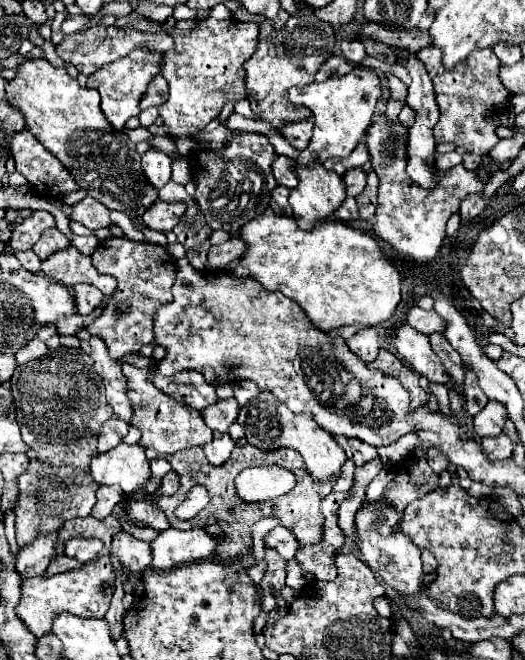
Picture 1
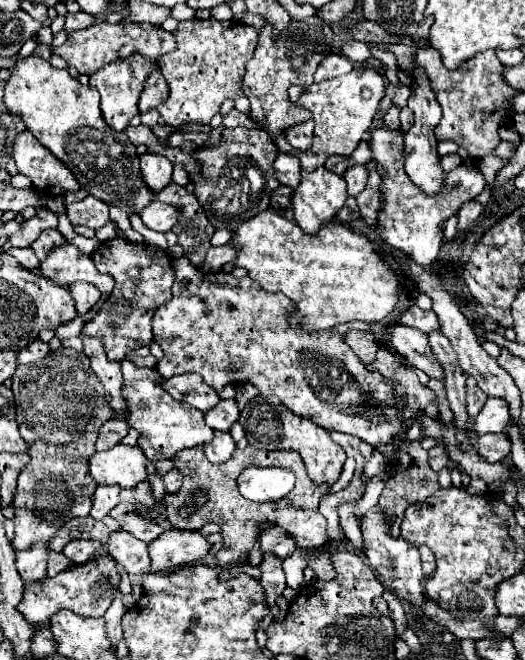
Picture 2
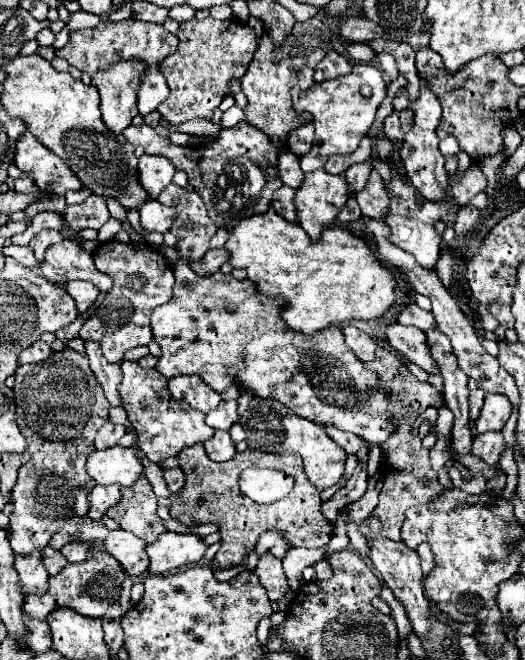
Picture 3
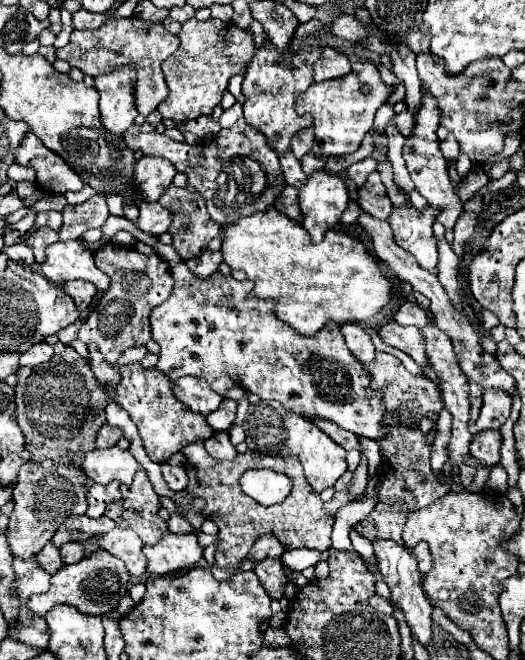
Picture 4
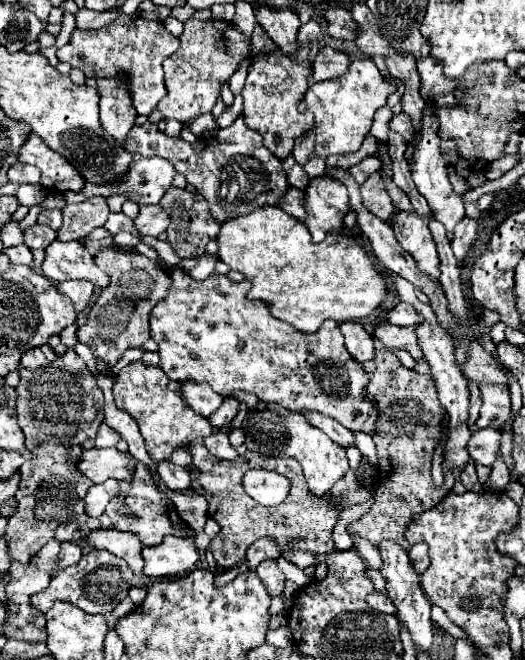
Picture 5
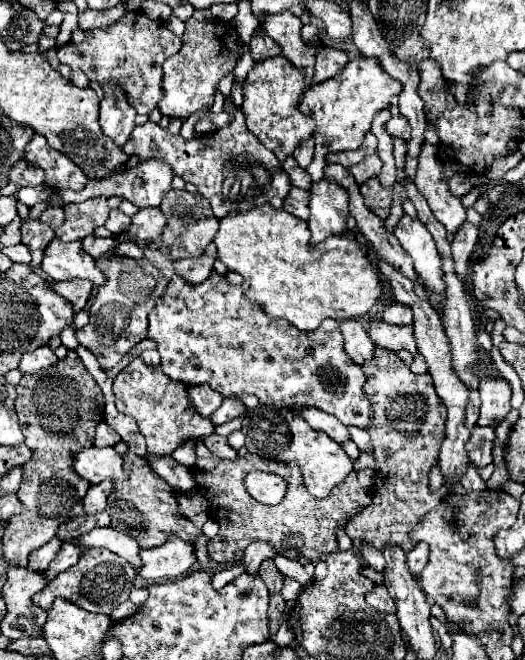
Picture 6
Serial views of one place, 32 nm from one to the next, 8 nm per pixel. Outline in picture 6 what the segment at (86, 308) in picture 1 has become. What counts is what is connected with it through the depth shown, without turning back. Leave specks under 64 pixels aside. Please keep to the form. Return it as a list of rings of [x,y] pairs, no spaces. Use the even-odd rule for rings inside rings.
[[[74,278],[74,280],[68,280],[68,282],[48,282],[48,286],[56,294],[60,294],[62,298],[66,298],[74,306],[76,312],[80,308],[86,308],[90,292],[92,292],[92,282],[80,280],[80,278]]]

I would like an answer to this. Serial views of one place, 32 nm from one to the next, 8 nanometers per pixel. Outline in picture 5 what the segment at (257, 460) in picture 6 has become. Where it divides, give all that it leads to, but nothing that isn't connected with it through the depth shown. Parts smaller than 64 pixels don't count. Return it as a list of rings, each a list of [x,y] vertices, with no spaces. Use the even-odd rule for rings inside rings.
[[[196,440],[196,444],[190,444],[190,452],[192,452],[192,466],[190,476],[192,476],[192,490],[206,496],[208,500],[208,516],[212,520],[218,522],[220,532],[218,536],[224,540],[222,548],[216,548],[214,560],[224,566],[236,566],[236,562],[244,560],[244,548],[248,544],[252,544],[256,538],[270,538],[274,540],[282,554],[286,552],[294,552],[294,550],[302,550],[302,552],[310,552],[314,556],[326,556],[328,552],[334,550],[334,540],[332,540],[332,530],[340,518],[340,512],[348,506],[354,504],[364,504],[370,498],[370,492],[366,488],[358,488],[356,482],[356,472],[350,470],[346,474],[344,480],[340,480],[334,490],[332,490],[332,500],[322,500],[322,498],[314,498],[306,484],[304,484],[304,476],[300,472],[300,464],[296,464],[296,460],[276,460],[276,458],[264,458],[260,454],[252,454],[246,452],[244,456],[238,456],[236,460],[220,460],[216,456],[210,456],[208,450],[204,448],[202,440]],[[250,468],[264,468],[264,470],[274,470],[280,472],[282,476],[286,476],[292,486],[290,492],[286,496],[286,500],[280,506],[268,508],[268,506],[260,506],[254,502],[242,486],[242,476],[250,470]]]

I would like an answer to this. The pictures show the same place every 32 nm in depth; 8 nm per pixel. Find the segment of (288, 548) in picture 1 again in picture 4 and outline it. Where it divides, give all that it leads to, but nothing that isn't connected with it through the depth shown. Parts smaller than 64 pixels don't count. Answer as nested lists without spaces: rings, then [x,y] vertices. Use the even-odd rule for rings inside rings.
[[[260,536],[254,546],[248,552],[248,560],[252,560],[252,564],[256,566],[260,560],[264,558],[280,558],[284,552],[282,544],[274,538],[274,536]]]

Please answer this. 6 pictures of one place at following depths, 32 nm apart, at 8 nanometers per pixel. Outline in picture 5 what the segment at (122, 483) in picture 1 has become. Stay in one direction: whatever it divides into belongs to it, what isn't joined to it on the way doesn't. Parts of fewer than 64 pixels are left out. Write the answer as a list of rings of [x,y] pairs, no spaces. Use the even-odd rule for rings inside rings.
[[[92,448],[82,452],[76,468],[82,476],[100,484],[108,478],[130,480],[134,464],[136,462],[130,458],[128,452],[118,452],[116,448],[104,448],[104,450]]]

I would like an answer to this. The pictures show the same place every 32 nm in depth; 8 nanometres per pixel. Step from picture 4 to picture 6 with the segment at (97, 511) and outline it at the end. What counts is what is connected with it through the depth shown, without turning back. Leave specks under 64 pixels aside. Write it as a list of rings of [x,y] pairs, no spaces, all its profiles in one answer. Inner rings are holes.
[[[106,480],[106,482],[100,482],[100,484],[92,484],[82,500],[84,504],[84,512],[86,514],[96,514],[96,512],[102,512],[106,508],[106,498],[112,494],[114,490],[114,482],[112,480]]]

